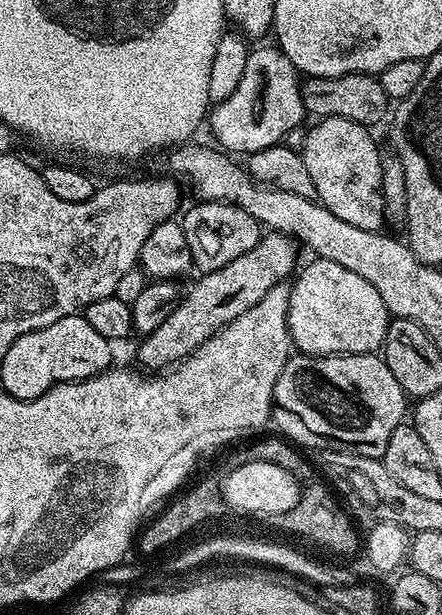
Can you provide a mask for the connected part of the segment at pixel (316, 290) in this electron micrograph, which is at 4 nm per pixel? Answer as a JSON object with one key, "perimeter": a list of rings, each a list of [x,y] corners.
{"perimeter":[[[314,258],[304,266],[293,279],[288,300],[288,328],[293,349],[311,356],[381,351],[392,315],[380,292],[376,292],[368,280],[356,276],[356,272],[348,272],[348,268],[333,260]]]}

